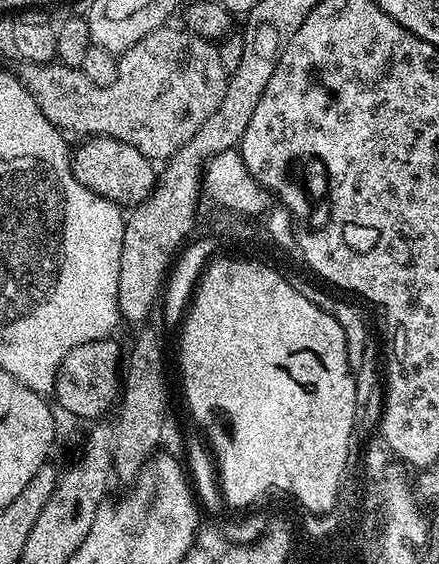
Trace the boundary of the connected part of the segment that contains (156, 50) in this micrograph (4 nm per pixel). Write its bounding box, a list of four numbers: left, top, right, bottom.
[21,26,228,162]

